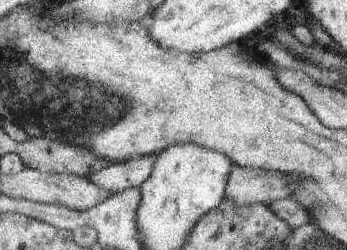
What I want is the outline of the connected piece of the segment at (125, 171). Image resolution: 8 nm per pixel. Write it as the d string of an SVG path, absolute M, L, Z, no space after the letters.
M154 154L115 163L108 169L88 175L88 177L99 186L103 185L114 193L141 188L154 173L159 157L159 154Z

